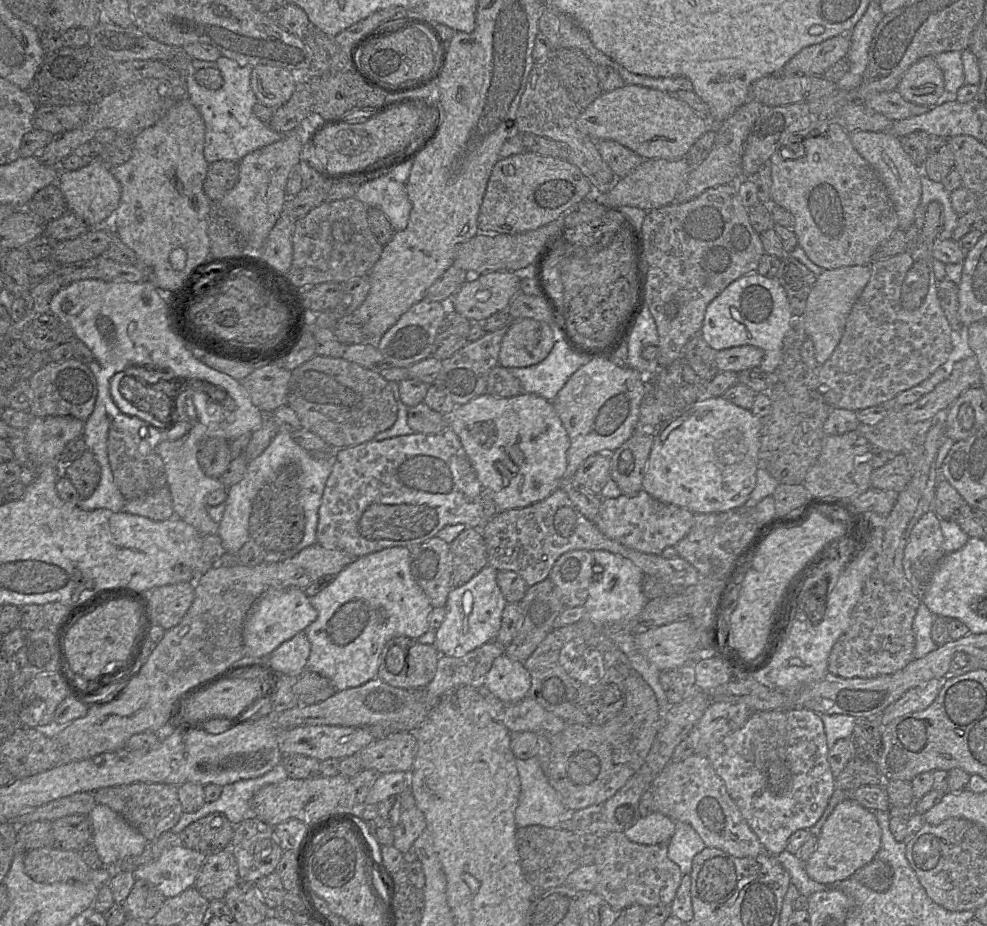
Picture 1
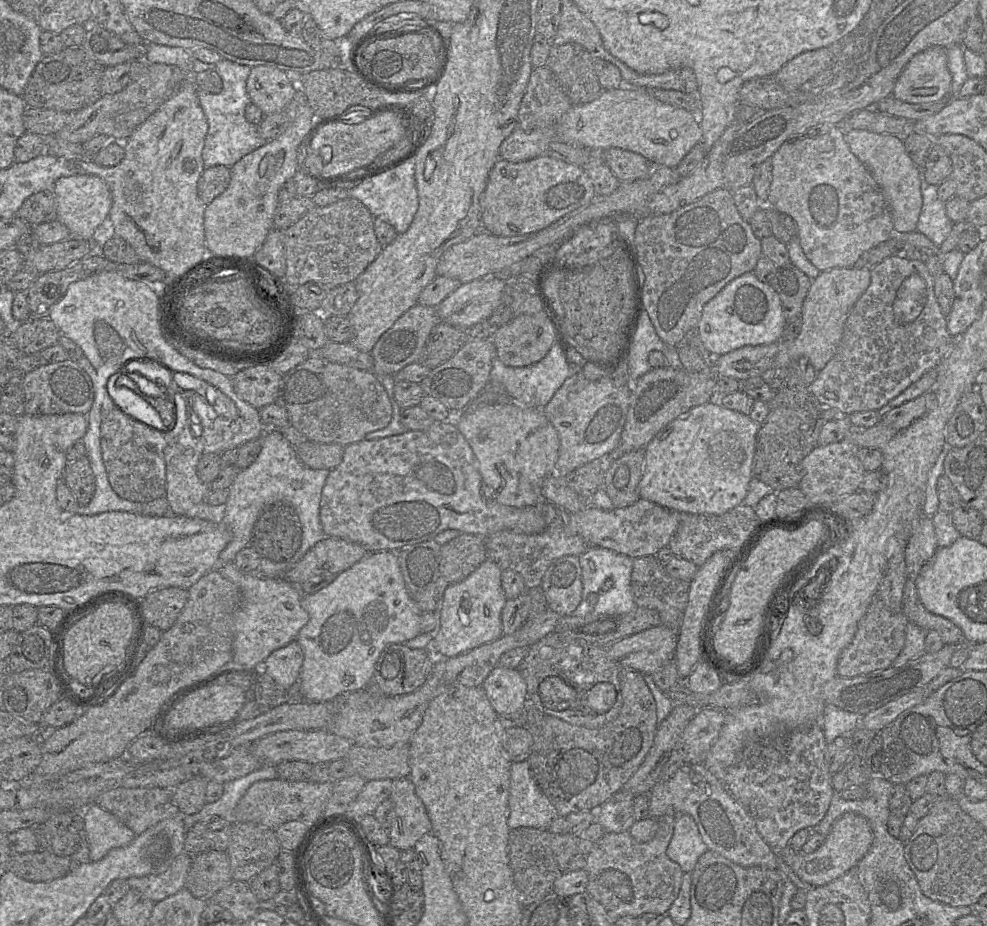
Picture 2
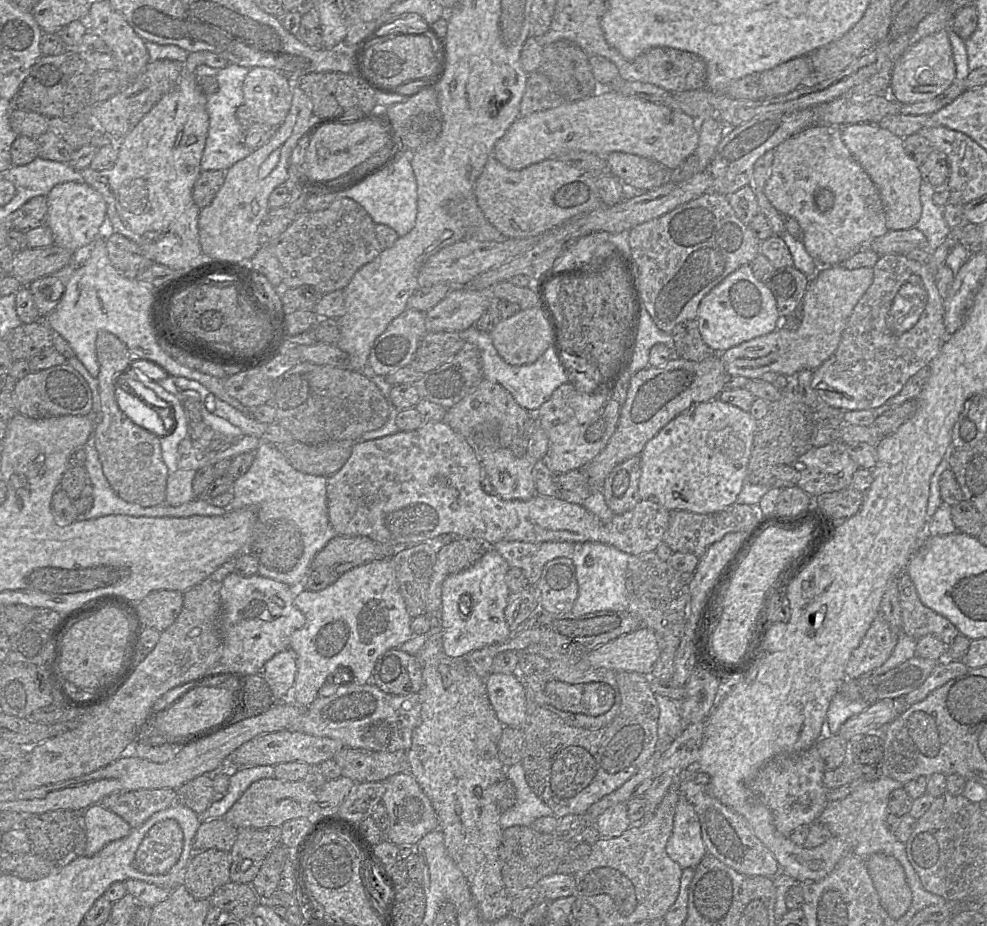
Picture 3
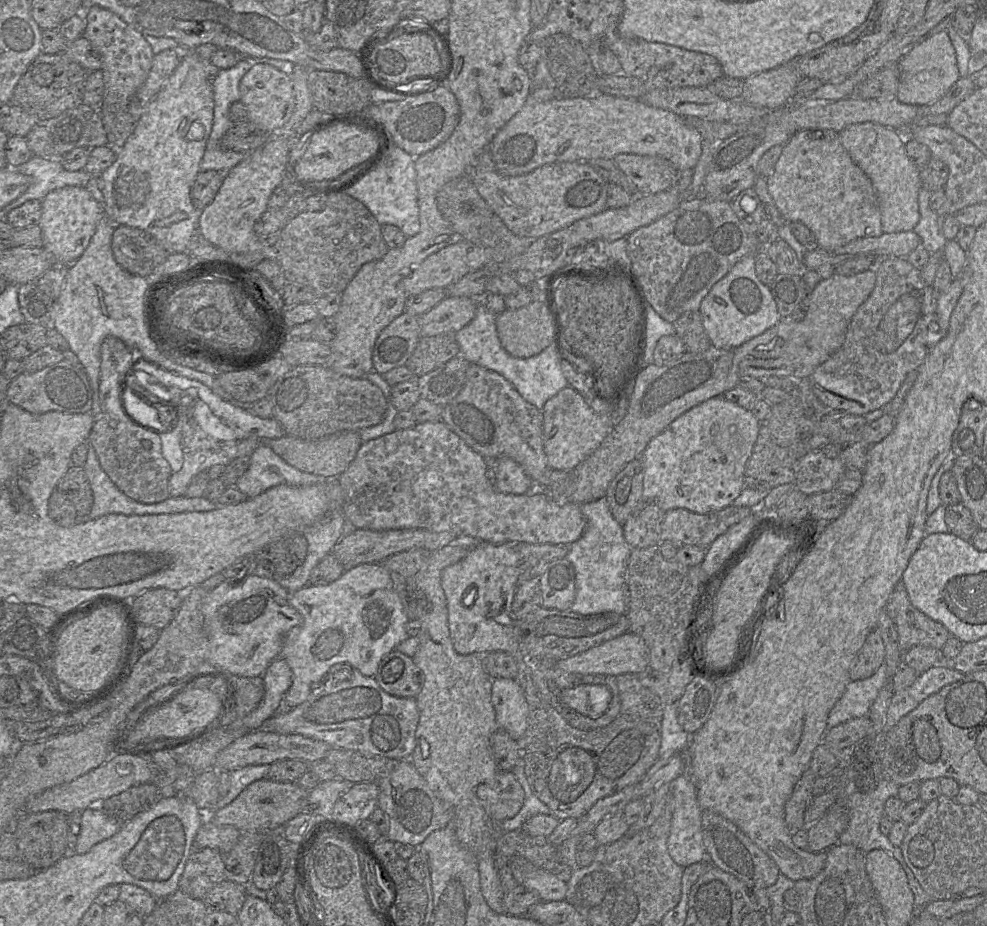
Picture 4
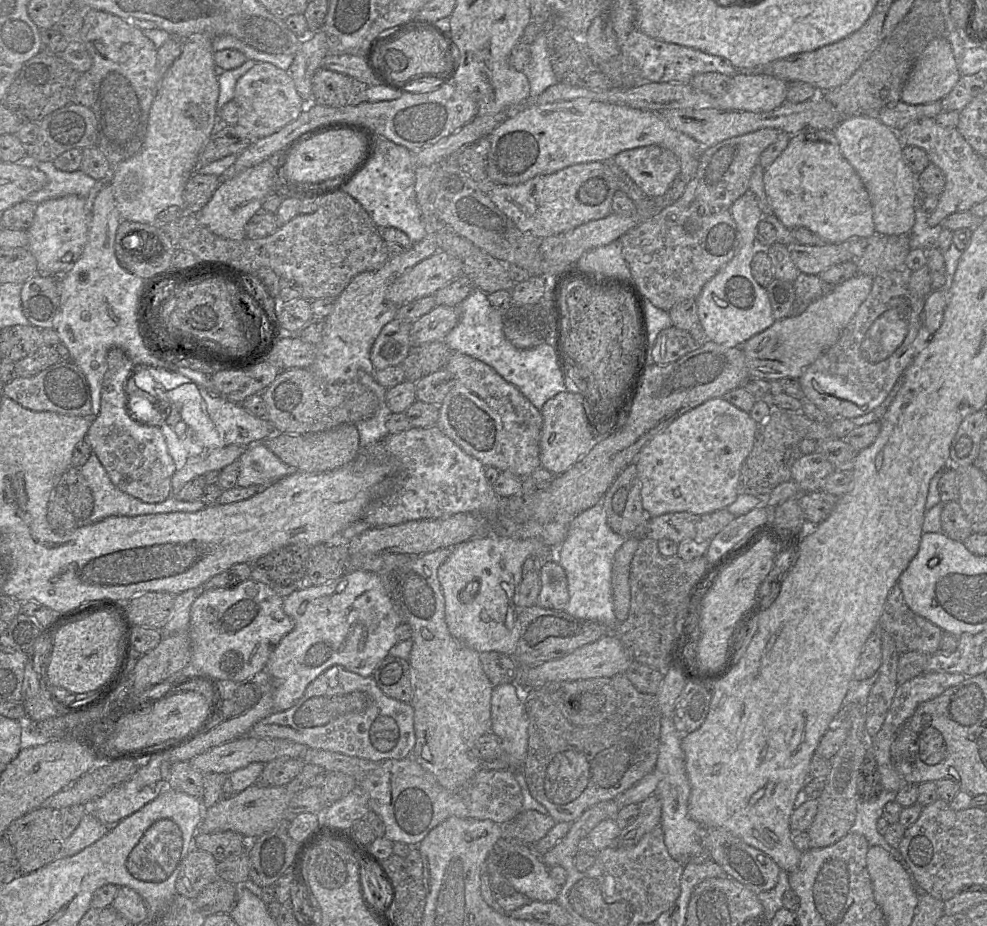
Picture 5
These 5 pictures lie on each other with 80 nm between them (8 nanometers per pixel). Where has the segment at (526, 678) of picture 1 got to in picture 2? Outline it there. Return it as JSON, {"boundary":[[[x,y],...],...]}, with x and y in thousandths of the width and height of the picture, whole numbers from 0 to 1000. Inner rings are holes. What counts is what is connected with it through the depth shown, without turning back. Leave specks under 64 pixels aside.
{"boundary":[[[504,718],[488,743],[501,768],[515,782],[530,783],[533,766],[533,737],[525,722]]]}

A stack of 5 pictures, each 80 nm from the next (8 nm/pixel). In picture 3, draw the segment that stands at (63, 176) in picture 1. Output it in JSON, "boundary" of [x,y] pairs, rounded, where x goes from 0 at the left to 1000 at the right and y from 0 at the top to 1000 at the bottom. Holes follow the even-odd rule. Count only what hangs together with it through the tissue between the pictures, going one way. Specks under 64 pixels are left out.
{"boundary":[[[66,197],[56,200],[47,214],[47,243],[53,249],[55,263],[75,274],[84,274],[98,257],[100,246],[108,233],[104,212],[86,197]]]}

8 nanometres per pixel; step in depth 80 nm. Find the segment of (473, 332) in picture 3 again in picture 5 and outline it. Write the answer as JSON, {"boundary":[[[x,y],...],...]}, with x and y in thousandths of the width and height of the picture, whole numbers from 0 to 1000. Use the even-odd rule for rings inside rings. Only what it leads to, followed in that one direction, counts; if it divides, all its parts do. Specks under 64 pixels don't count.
{"boundary":[[[485,311],[465,328],[465,348],[452,362],[450,369],[458,380],[471,382],[498,396],[512,411],[521,416],[545,443],[551,435],[567,423],[573,422],[572,404],[564,393],[560,374],[549,370],[543,375],[527,378],[522,376],[510,360],[510,336],[501,334],[493,317]]]}

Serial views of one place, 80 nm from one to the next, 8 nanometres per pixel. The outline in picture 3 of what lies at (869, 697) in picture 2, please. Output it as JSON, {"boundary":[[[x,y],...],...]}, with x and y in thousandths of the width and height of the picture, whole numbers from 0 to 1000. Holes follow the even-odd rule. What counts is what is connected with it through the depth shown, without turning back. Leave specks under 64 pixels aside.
{"boundary":[[[927,707],[896,728],[856,733],[850,747],[861,756],[874,757],[881,761],[898,755],[916,753],[936,738],[948,717],[949,714]]]}

